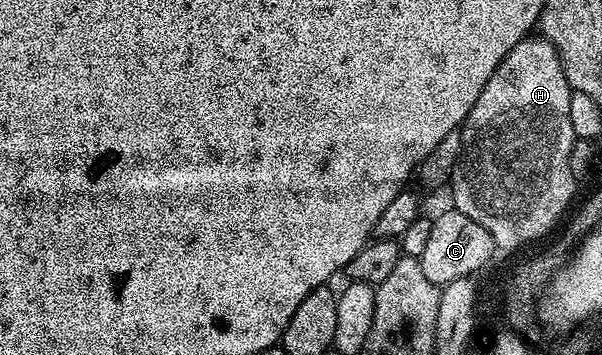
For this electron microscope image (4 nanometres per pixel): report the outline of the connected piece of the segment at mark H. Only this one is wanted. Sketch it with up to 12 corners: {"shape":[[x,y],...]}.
{"shape":[[508,50],[460,129],[453,207],[499,249],[576,184],[556,50]]}

